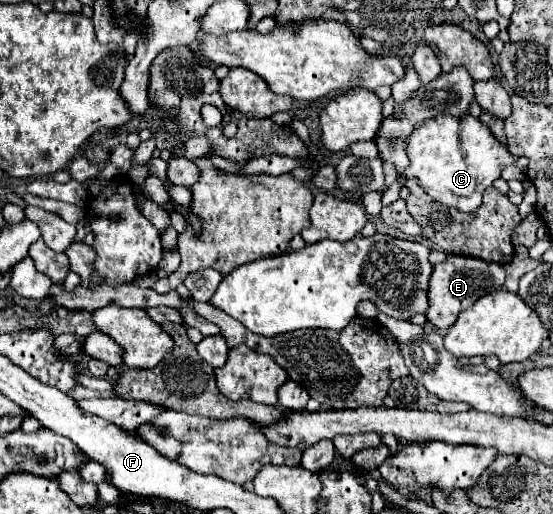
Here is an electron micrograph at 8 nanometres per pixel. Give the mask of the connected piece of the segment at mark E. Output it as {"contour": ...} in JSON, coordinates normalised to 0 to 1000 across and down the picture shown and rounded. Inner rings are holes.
{"contour":[[[810,494],[803,510],[796,510],[781,521],[781,537],[774,549],[774,603],[767,615],[788,638],[807,642],[825,626],[825,619],[835,603],[850,599],[872,576],[879,576],[893,564],[904,564],[911,556],[911,541],[915,541],[915,529],[911,529],[908,514]]]}

